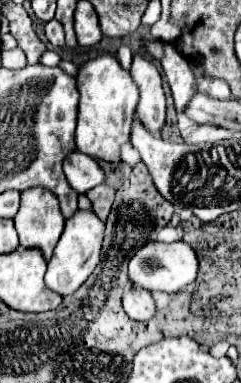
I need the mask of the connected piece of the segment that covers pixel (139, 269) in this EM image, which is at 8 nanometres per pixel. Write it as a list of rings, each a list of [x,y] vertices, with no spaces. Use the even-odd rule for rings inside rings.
[[[148,242],[146,246],[142,246],[134,258],[128,264],[128,276],[130,282],[134,286],[146,288],[150,292],[160,290],[160,292],[178,292],[184,286],[192,284],[196,280],[196,272],[198,272],[198,258],[196,252],[192,250],[190,244],[186,242],[172,242],[172,244],[164,244],[164,242]]]

